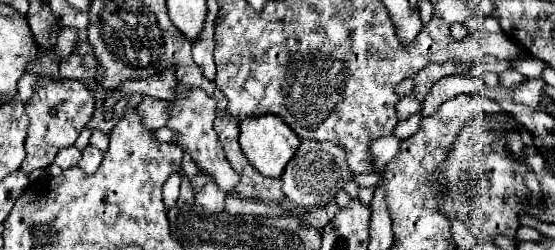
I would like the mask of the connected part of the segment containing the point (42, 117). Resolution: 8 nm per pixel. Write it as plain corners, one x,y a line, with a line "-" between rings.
44,78
42,86
26,102
26,114
30,118
30,126
26,136
26,158
22,162
22,170
26,174
32,174
36,168
48,168
62,146
72,146
76,142
80,130
94,114
94,98
80,80

